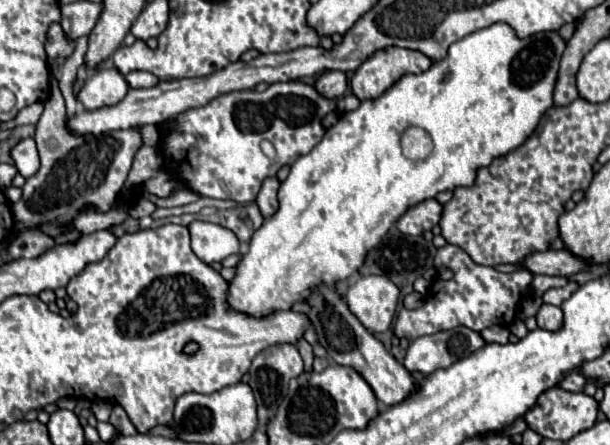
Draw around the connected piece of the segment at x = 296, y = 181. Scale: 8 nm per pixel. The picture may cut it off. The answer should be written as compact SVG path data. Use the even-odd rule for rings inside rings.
M493 24L489 28L483 30L475 30L471 34L467 34L465 38L457 40L455 44L449 46L449 56L441 62L435 62L429 70L417 74L405 74L399 82L395 82L395 86L391 86L383 96L379 96L377 100L365 100L361 102L361 106L353 112L343 113L337 124L333 124L331 128L327 128L323 140L305 156L299 156L295 160L295 164L291 166L291 172L287 176L287 180L279 186L279 208L273 216L265 218L265 222L261 224L261 228L257 228L251 236L249 242L249 252L241 254L239 264L235 266L235 278L229 282L229 294L227 294L227 306L235 312L243 312L255 318L265 318L275 314L277 310L291 310L295 302L307 302L307 298L311 296L313 288L317 286L333 286L341 280L347 280L349 276L353 276L355 272L359 272L359 268L363 266L369 250L373 250L381 238L387 234L387 230L415 204L435 198L435 194L445 192L445 190L455 190L459 186L473 186L475 184L475 172L483 166L489 166L493 158L499 158L499 154L507 154L511 150L515 150L515 146L519 146L519 142L523 142L523 138L527 138L527 134L531 134L531 130L535 130L535 126L539 124L539 118L543 116L543 112L547 108L553 106L553 86L557 80L557 68L559 68L559 58L563 54L563 46L565 42L559 38L557 32L543 32L543 34L535 34L531 38L515 38L515 32L511 30L511 26L507 24ZM407 126L421 126L425 128L435 142L435 150L433 154L423 160L423 162L413 162L413 160L405 160L401 156L401 134Z

